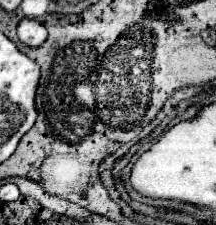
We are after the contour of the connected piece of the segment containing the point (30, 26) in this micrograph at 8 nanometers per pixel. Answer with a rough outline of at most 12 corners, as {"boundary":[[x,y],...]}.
{"boundary":[[23,19],[17,37],[27,47],[41,47],[45,27],[35,19]]}

